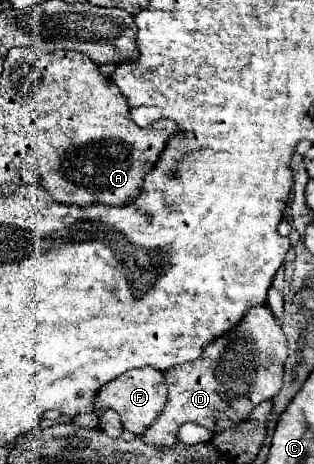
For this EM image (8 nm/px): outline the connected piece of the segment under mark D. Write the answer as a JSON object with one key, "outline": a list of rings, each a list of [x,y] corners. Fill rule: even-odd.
{"outline":[[[267,306],[251,308],[247,312],[247,316],[241,320],[239,328],[235,328],[229,334],[221,336],[219,340],[211,342],[203,350],[203,356],[199,360],[173,366],[171,370],[165,372],[167,390],[169,390],[167,404],[165,404],[165,410],[161,412],[161,416],[155,418],[151,428],[141,434],[143,442],[151,444],[153,448],[173,448],[179,444],[179,428],[187,422],[199,424],[217,434],[237,428],[237,424],[241,424],[245,420],[245,416],[251,414],[257,404],[271,400],[279,394],[279,388],[283,382],[285,360],[287,360],[287,340],[283,336],[283,330],[279,328],[277,320],[273,318],[271,310]]]}

